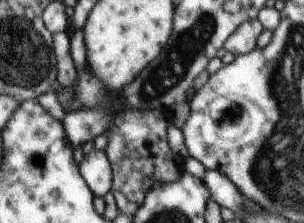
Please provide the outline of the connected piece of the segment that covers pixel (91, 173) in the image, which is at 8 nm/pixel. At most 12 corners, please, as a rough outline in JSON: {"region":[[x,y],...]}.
{"region":[[87,148],[79,170],[95,197],[111,191],[105,150]]}

